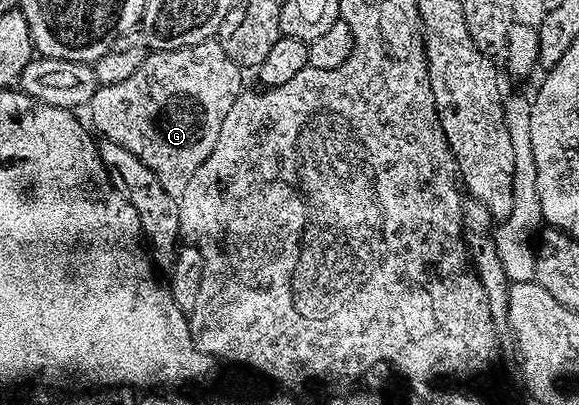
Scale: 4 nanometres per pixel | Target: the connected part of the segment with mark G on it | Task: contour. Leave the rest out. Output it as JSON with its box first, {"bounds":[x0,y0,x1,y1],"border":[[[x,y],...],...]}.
{"bounds":[88,38,244,189],"border":[[[217,38],[205,39],[200,45],[181,47],[171,51],[150,51],[146,60],[124,81],[116,81],[116,85],[99,85],[90,99],[88,112],[89,122],[94,122],[93,130],[103,140],[124,145],[156,177],[167,189],[180,189],[208,161],[208,153],[216,145],[216,137],[220,137],[220,125],[224,125],[224,117],[228,117],[228,109],[236,101],[236,97],[244,90],[242,84],[243,68],[234,64],[221,49]]]}

